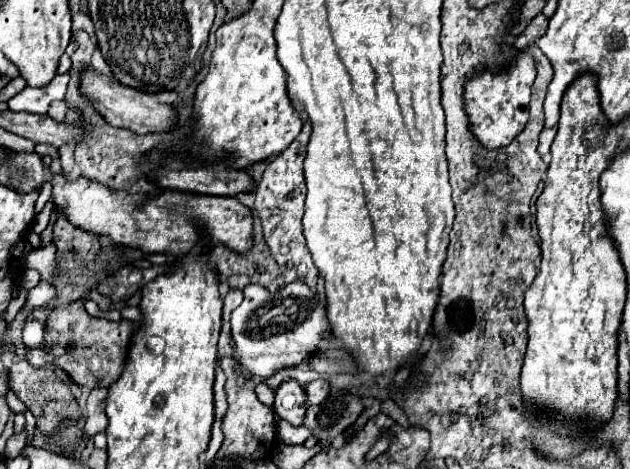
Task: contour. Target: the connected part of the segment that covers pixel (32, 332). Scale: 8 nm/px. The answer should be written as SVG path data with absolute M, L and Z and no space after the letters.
M28 319L23 328L23 342L31 348L41 348L44 343L44 326L36 319Z

